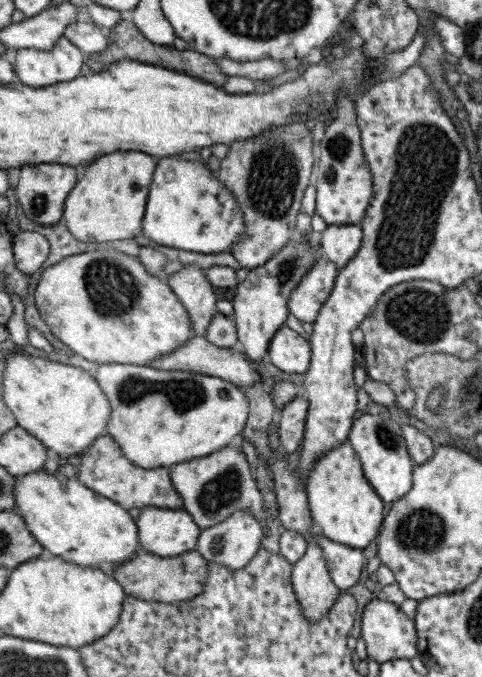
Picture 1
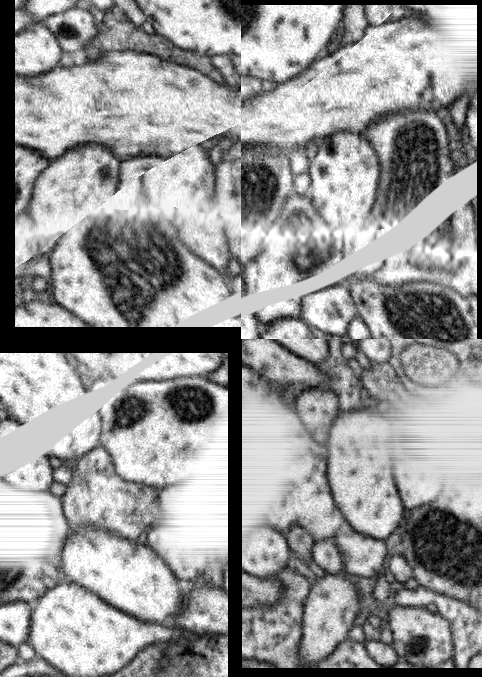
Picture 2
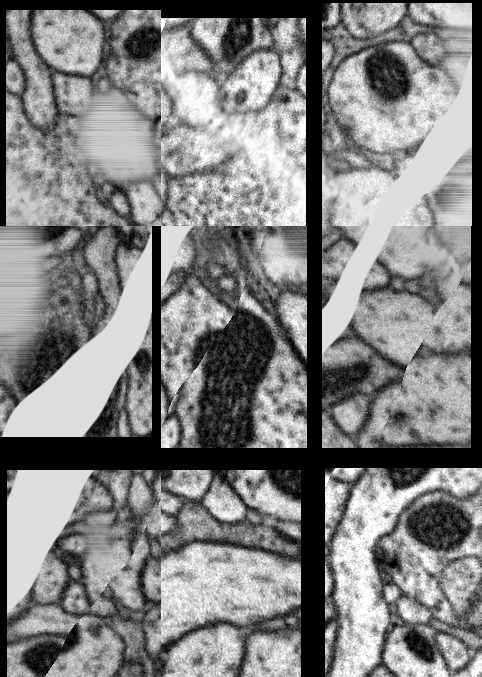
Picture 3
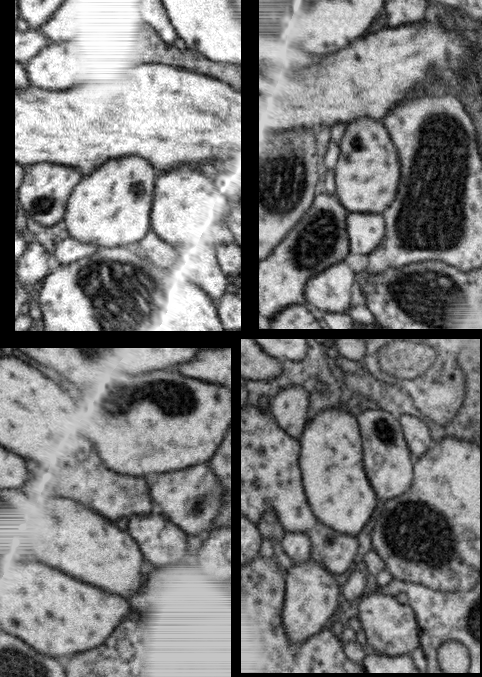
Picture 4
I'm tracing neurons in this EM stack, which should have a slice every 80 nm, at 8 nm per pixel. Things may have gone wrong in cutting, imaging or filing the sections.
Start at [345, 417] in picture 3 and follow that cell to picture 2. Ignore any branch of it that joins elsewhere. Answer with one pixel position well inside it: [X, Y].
[12, 622]

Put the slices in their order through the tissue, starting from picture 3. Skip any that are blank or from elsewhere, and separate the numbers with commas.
3, 1, 4, 2

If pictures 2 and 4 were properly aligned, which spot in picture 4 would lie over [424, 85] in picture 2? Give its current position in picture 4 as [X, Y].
[451, 83]

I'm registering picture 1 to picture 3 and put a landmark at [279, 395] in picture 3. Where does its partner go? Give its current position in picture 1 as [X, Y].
[459, 212]

